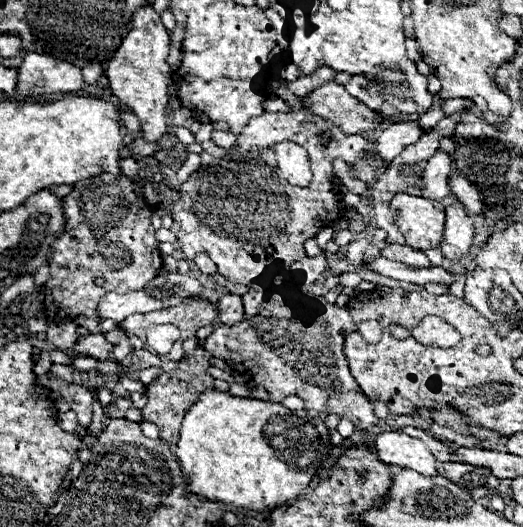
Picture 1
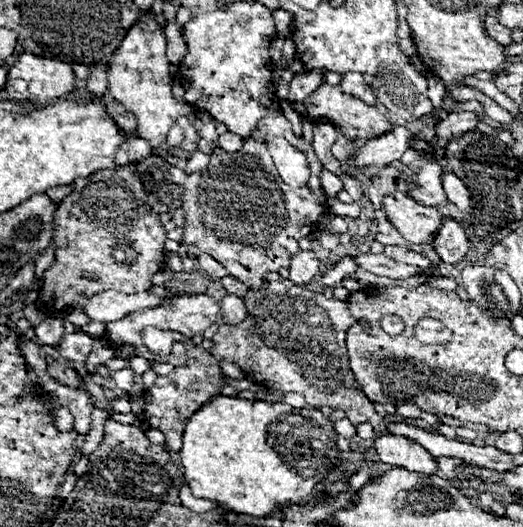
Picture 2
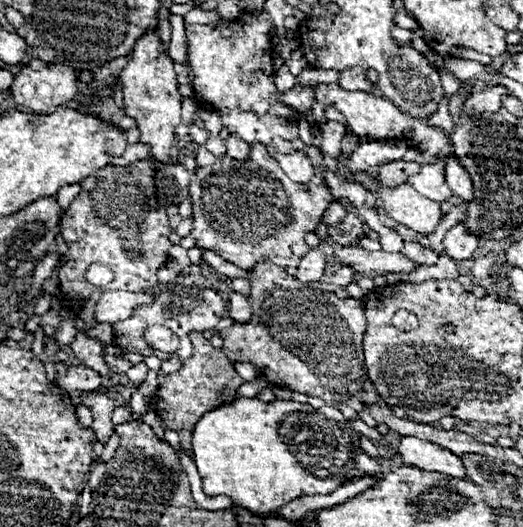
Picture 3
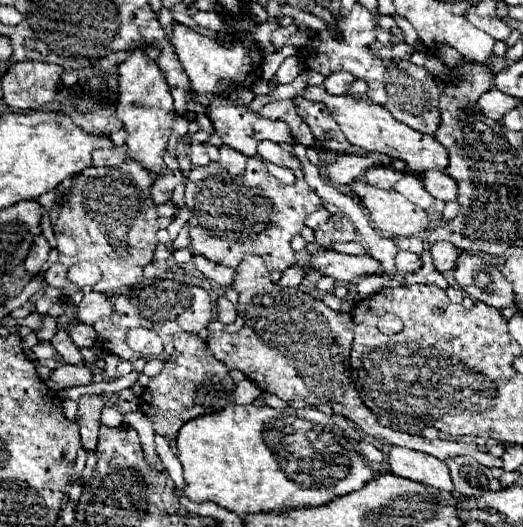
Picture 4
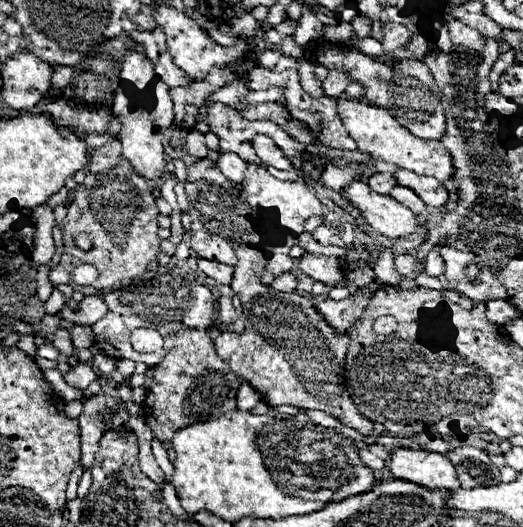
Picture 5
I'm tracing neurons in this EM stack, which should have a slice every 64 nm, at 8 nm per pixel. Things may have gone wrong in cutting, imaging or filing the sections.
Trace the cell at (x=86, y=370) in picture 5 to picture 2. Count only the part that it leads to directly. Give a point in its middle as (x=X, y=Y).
(x=58, y=372)

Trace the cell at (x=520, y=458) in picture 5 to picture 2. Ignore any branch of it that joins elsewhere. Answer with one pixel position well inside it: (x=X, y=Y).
(x=512, y=443)

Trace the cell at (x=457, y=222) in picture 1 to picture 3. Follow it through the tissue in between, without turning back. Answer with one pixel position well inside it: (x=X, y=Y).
(x=458, y=245)

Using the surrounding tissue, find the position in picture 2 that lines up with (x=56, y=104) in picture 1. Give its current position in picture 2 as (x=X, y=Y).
(x=53, y=102)

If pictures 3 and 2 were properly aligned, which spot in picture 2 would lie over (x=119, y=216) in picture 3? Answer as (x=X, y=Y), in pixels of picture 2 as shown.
(x=112, y=217)

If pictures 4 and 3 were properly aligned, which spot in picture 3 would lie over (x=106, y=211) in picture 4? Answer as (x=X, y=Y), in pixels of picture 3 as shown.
(x=116, y=211)

